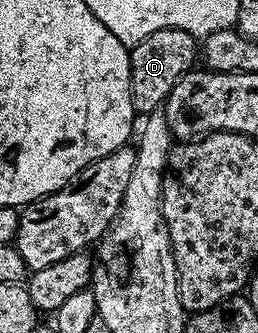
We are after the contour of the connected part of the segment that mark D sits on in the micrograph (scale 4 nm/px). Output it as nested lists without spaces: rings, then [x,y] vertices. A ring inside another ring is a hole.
[[[156,29],[156,33],[148,33],[129,48],[129,52],[132,105],[139,116],[145,117],[165,102],[170,90],[195,66],[196,39],[184,29]]]

